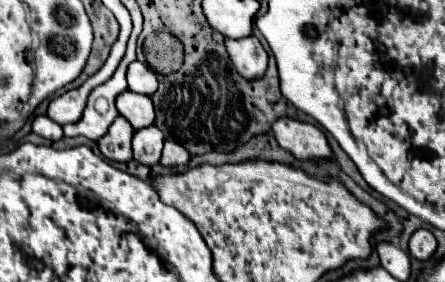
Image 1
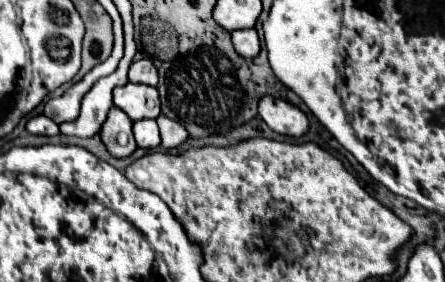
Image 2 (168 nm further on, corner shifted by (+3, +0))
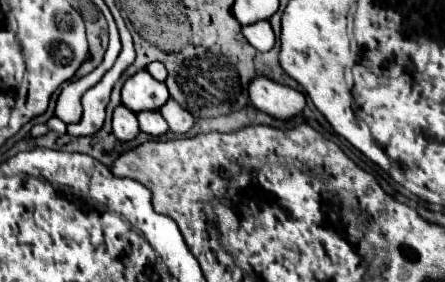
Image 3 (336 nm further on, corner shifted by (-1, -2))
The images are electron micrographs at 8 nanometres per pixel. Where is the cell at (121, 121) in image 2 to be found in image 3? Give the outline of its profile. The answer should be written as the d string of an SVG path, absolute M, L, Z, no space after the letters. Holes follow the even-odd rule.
M119 104L113 112L113 132L119 140L127 142L133 140L139 134L139 122L137 122L137 114L131 112L127 106Z

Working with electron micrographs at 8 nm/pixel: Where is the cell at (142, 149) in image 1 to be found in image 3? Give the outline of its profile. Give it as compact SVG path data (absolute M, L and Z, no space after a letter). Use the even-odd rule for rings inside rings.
M143 110L137 114L137 118L139 118L141 130L151 134L151 136L161 136L169 130L169 126L167 126L167 122L159 110Z

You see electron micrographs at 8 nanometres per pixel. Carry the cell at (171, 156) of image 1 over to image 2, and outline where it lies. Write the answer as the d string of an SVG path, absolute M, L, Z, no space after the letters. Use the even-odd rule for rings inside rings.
M159 116L157 124L159 124L159 130L161 130L161 140L163 140L161 146L165 150L177 148L177 146L181 146L187 140L187 130L179 122L167 120L165 116Z

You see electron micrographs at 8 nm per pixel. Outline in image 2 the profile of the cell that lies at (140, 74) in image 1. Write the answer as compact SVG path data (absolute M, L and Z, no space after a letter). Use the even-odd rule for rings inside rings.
M143 58L143 60L133 62L129 68L129 82L157 86L157 68L155 68L153 60Z

